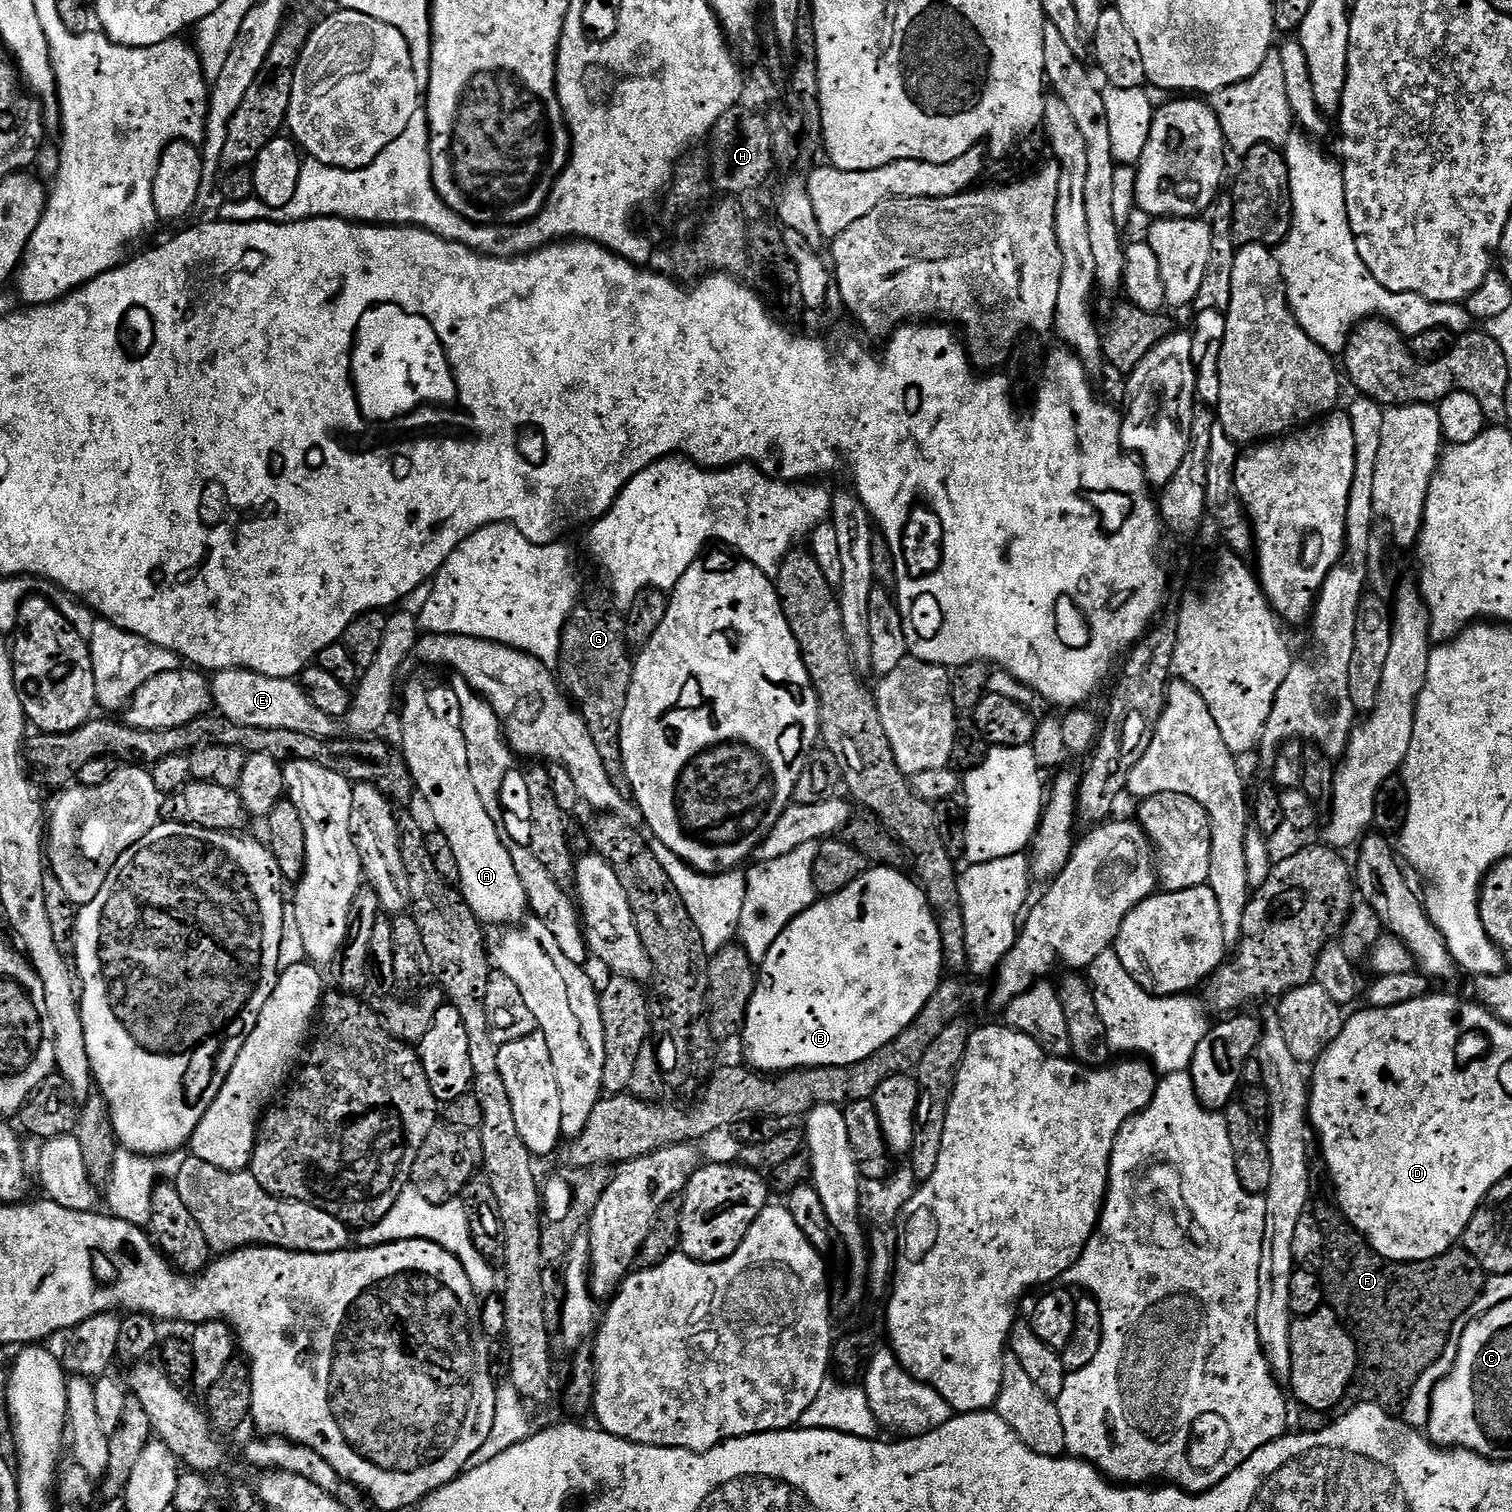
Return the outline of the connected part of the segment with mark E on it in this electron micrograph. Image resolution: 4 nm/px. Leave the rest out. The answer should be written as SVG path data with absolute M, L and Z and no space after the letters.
M225 668L217 671L210 683L215 711L230 722L270 730L298 730L298 734L325 738L333 735L333 717L322 714L295 679L270 678L249 668Z

